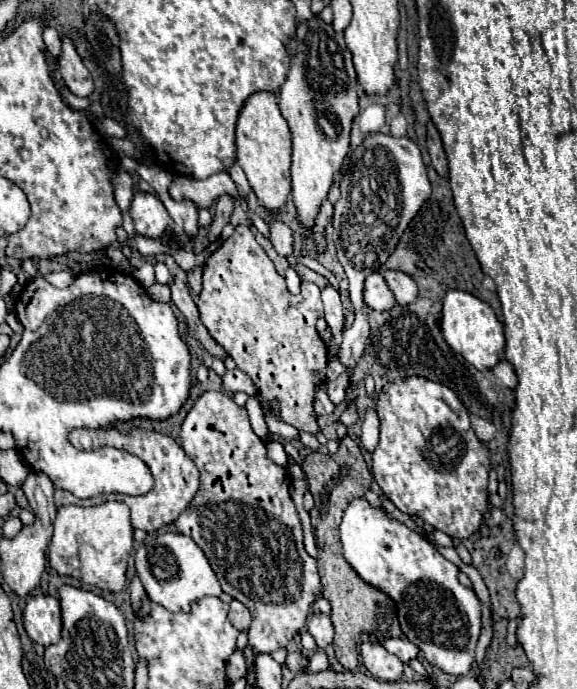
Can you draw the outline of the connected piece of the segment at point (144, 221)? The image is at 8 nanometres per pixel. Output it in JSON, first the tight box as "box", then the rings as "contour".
{"box":[129,191,171,239],"contour":[[[143,191],[135,193],[129,213],[135,223],[135,231],[139,235],[153,237],[153,239],[161,237],[171,221],[167,215],[167,209],[159,201],[159,197],[155,197],[151,193],[143,193]]]}

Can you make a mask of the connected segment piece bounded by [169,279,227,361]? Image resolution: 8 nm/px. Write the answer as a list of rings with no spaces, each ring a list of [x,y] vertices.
[[[173,279],[173,281],[169,283],[169,287],[171,287],[171,299],[173,299],[173,303],[179,307],[179,311],[183,313],[183,317],[185,317],[185,321],[187,321],[187,327],[189,327],[189,333],[203,343],[203,347],[209,351],[209,355],[219,357],[221,361],[225,361],[225,359],[227,359],[227,353],[225,353],[225,349],[223,349],[221,345],[217,345],[217,343],[211,339],[211,335],[209,335],[207,329],[203,327],[203,323],[201,323],[201,319],[199,319],[197,305],[195,305],[193,299],[191,299],[189,287],[187,287],[181,279]]]

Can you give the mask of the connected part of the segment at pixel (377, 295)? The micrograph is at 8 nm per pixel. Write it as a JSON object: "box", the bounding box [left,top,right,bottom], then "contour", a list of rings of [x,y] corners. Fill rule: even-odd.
{"box":[363,273,397,311],"contour":[[[373,273],[373,275],[367,277],[363,299],[375,311],[389,311],[391,307],[397,305],[395,297],[391,295],[391,289],[387,287],[387,283],[385,283],[381,273]]]}

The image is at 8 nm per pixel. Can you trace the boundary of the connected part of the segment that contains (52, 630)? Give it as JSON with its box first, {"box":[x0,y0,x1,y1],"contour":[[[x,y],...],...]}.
{"box":[23,597,61,645],"contour":[[[29,597],[23,611],[23,625],[31,641],[51,645],[61,639],[61,609],[57,597]]]}

